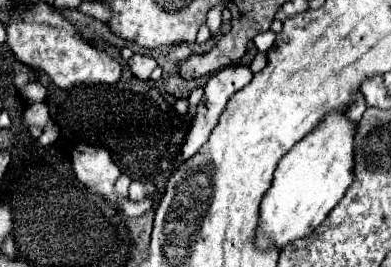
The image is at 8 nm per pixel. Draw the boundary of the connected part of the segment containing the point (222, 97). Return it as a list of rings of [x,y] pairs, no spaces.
[[[231,65],[211,75],[211,79],[205,85],[205,93],[201,103],[197,105],[197,115],[191,125],[191,131],[187,135],[187,141],[181,151],[181,159],[177,163],[189,159],[199,151],[199,147],[209,139],[213,127],[219,121],[219,115],[223,113],[229,97],[243,89],[253,79],[253,73],[245,65]]]

